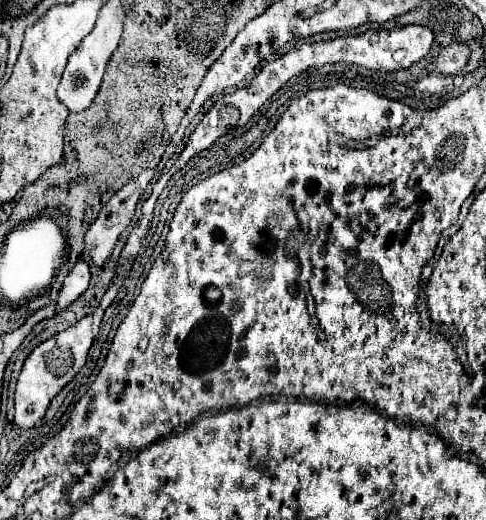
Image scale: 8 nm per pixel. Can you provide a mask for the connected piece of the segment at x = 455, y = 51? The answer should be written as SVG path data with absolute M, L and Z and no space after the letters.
M451 43L444 47L440 55L430 65L432 71L438 71L442 75L456 73L466 65L470 55L467 43Z

